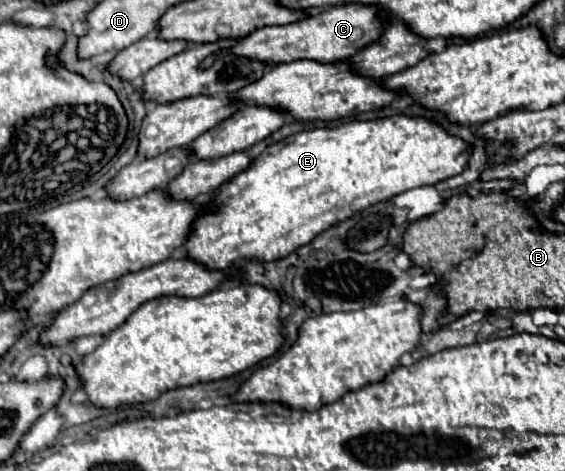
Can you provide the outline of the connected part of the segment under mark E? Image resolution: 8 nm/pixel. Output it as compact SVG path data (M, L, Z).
M399 114L399 116L377 118L377 120L351 120L351 122L345 122L345 124L335 126L335 128L315 128L315 130L297 132L297 134L289 136L287 140L281 140L281 142L271 144L263 154L259 154L255 158L255 162L253 162L253 166L249 170L237 174L231 182L227 182L225 186L221 186L221 190L215 196L215 202L217 202L217 208L219 210L209 212L209 214L203 214L203 216L199 216L193 222L193 232L189 234L189 240L185 244L187 246L187 258L191 258L195 262L203 262L207 268L221 268L221 270L223 268L229 268L237 260L245 260L245 258L259 258L259 260L279 260L279 258L285 258L291 252L295 252L299 246L309 244L309 240L313 240L317 234L321 234L329 226L333 226L333 224L337 224L341 220L347 220L353 212L363 210L367 206L373 206L377 202L389 200L389 198L393 198L397 194L403 194L403 192L407 192L411 188L419 188L419 186L427 186L427 184L437 184L437 182L443 182L443 180L447 180L451 176L457 176L457 174L461 174L469 166L469 160L471 160L471 144L467 144L459 136L449 134L437 122L427 120L427 118L421 118L421 116L409 118L409 116Z

